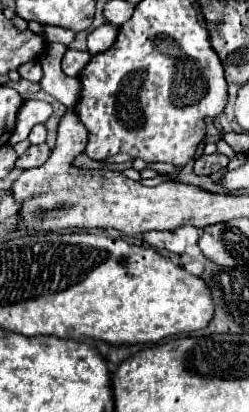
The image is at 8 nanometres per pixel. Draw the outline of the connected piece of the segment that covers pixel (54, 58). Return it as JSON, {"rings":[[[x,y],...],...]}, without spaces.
{"rings":[[[61,43],[48,45],[47,53],[41,57],[43,77],[39,81],[39,87],[66,108],[73,108],[80,96],[81,82],[78,77],[68,77],[63,73],[61,57],[66,50],[67,47]]]}

